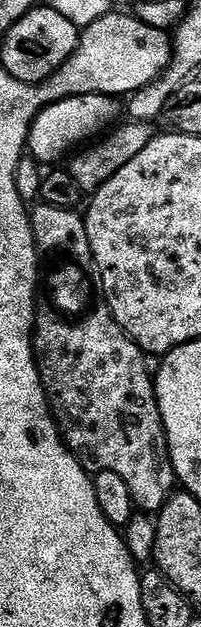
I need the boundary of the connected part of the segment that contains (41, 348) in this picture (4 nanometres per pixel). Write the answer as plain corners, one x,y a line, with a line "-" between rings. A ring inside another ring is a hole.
55,257
49,265
55,273
43,283
49,298
42,305
40,302
35,317
33,351
53,420
71,452
86,462
94,461
94,466
115,471
115,475
127,483
134,506
140,512
155,515
160,512
165,498
174,488
175,477
167,471
165,428
157,406
155,381
151,369
145,366
146,354
121,330
104,300
97,299
93,305
93,293
81,264
67,261
63,265
62,259

